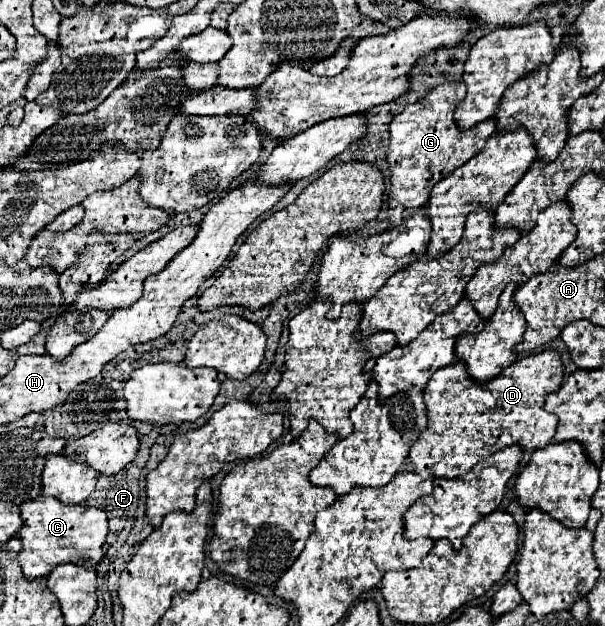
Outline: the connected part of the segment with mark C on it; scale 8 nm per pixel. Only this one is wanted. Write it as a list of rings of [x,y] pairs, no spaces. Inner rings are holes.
[[[36,497],[24,501],[20,507],[24,527],[20,529],[22,553],[20,565],[26,579],[46,577],[58,563],[74,563],[96,567],[104,557],[104,543],[108,535],[108,519],[102,509],[86,505],[64,505],[54,497]]]

